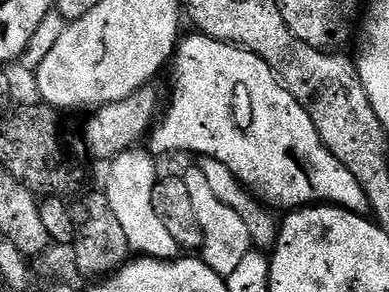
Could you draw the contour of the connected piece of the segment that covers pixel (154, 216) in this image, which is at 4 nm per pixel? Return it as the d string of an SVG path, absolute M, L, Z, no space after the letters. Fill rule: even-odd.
M134 148L124 151L111 161L104 193L110 200L110 208L113 209L114 216L126 235L129 249L141 257L171 261L179 257L181 249L174 236L164 227L158 214L154 212L153 192L160 174L156 172L153 155L139 150Z

